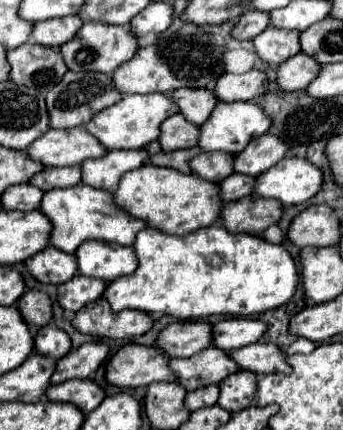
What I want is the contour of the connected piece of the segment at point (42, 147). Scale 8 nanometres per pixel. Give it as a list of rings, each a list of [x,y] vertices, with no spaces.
[[[79,126],[45,132],[43,138],[31,144],[27,154],[45,166],[79,166],[83,160],[105,156],[107,148],[99,144],[99,140],[91,136],[87,128]]]

